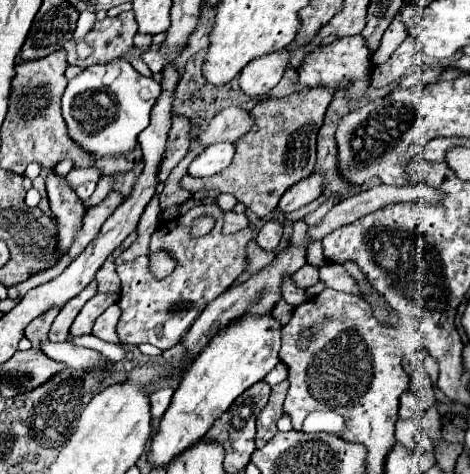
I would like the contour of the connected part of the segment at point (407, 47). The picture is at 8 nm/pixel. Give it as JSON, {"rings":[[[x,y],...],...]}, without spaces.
{"rings":[[[405,38],[405,42],[391,54],[391,58],[385,64],[379,64],[373,70],[371,86],[383,88],[383,86],[389,86],[389,84],[397,82],[399,78],[403,78],[405,72],[409,70],[409,66],[413,64],[413,56],[415,54],[417,54],[415,40],[413,38]]]}

